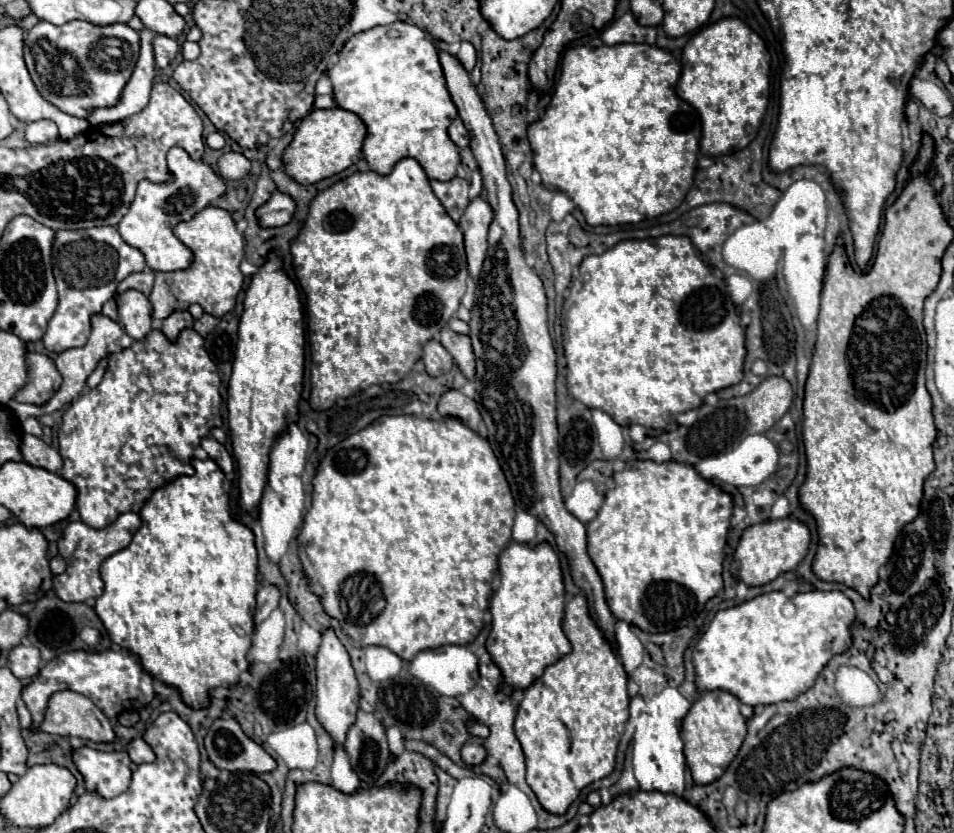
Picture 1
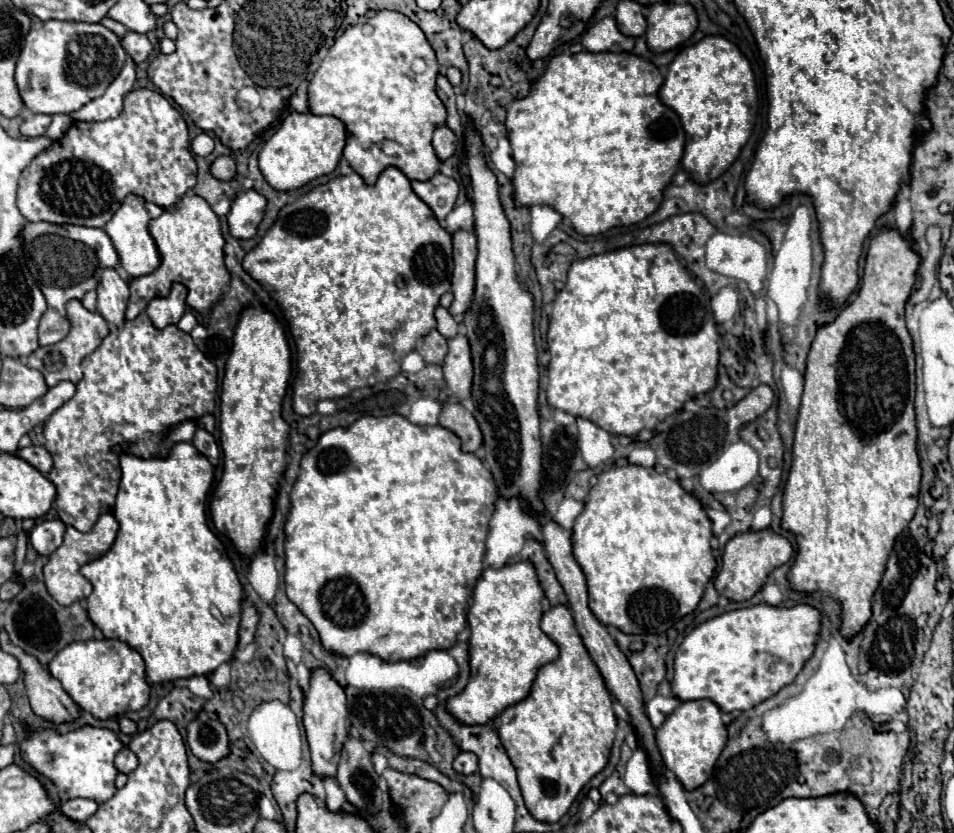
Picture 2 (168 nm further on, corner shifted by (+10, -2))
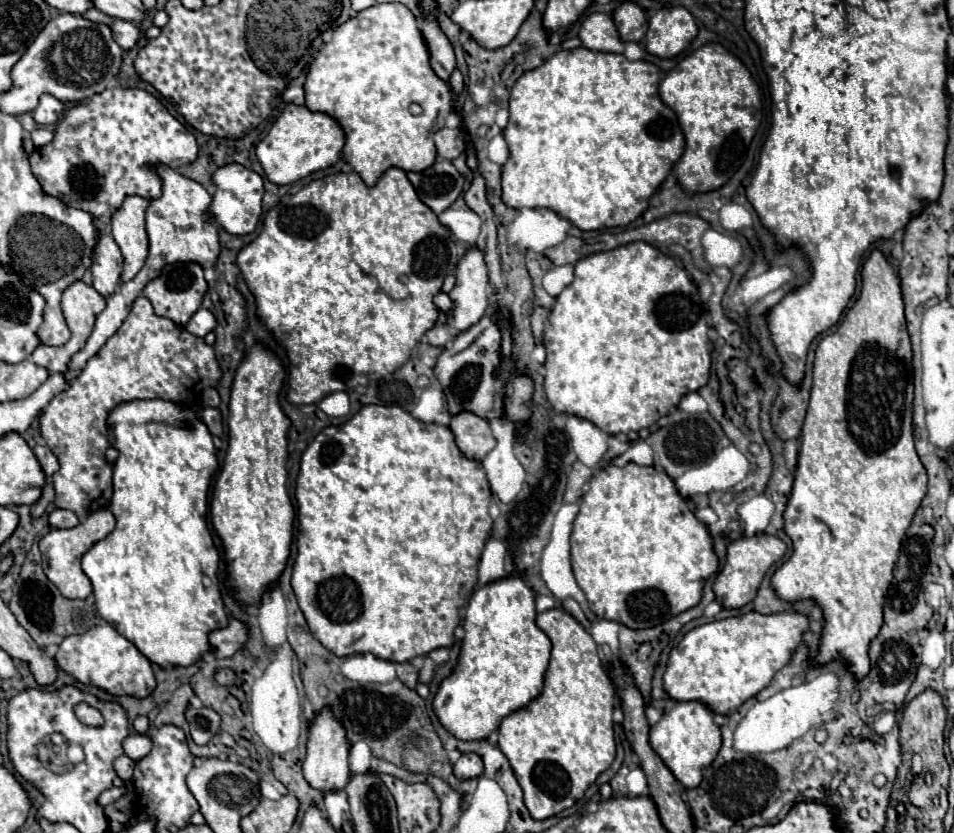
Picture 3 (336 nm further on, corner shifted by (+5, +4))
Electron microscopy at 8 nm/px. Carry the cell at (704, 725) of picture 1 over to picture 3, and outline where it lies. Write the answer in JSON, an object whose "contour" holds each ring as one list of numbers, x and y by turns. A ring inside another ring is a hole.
{"contour":[[677,702,655,726,651,726,649,732,653,750,661,756,661,760,685,788,699,786,703,770,711,766,717,750,721,748,721,740,721,730,713,722,713,712,703,702]]}

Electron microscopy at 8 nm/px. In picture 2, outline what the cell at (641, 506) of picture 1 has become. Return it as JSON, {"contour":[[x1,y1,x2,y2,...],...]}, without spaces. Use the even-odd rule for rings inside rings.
{"contour":[[634,464,613,466,607,472,602,472,598,476,598,484,592,486,592,490,588,494,588,500,584,502,584,510,580,512,580,516,576,518,574,528,572,528,572,554,574,554,576,562,580,564,584,576,586,576,588,606,590,606,592,614,602,624,616,626,624,634,664,634,676,620,680,620,682,616,694,612,694,608,698,606,698,602,700,602,700,598,704,594,706,582,712,578,712,574,716,570,716,560,714,560,712,548,710,548,710,540,712,540,712,528,710,526,712,526,712,522,710,522,710,518,708,518,706,508,702,506,702,502,696,500,690,492,686,492,678,484,678,480,670,480,666,474,660,474,654,468,644,468,644,466]]}

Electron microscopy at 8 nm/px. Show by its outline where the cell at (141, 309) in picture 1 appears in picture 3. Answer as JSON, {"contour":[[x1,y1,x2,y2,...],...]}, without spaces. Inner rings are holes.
{"contour":[[101,232,99,244,95,248,95,258,93,258,93,288,101,296,115,294,117,288,121,286,121,270,123,270,123,256,115,240]]}

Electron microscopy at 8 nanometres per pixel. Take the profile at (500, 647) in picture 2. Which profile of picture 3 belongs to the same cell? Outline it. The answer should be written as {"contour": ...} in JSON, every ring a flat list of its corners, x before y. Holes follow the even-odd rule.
{"contour":[[507,576,489,584,479,586,467,608,465,608,465,638,461,644,459,664,457,670,445,678,435,694,433,708,441,724,455,734,459,740,483,740,489,738,493,730,499,728,501,720,529,704,537,698,543,690,543,676,549,666,551,654,551,640,549,636,535,624,537,610,535,610,535,592,521,576]]}

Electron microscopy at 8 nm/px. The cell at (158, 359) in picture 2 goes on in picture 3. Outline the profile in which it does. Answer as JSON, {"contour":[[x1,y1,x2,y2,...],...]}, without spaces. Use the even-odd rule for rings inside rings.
{"contour":[[139,296,123,326,89,358,71,386,57,394,41,414,41,436,59,460,59,470,51,476,55,506,75,512,79,520,85,520,93,510,109,506,113,464,105,458,105,450,109,448,107,418,111,410,123,402,153,398,191,408,201,398,201,386,217,388,221,376,213,346,169,318,153,314,151,302]]}

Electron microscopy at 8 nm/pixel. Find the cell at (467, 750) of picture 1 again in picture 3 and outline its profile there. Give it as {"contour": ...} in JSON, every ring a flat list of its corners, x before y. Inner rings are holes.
{"contour":[[473,752,461,754,461,758,453,764,453,770,455,770,455,776,459,778,477,778,483,774,483,762]]}

